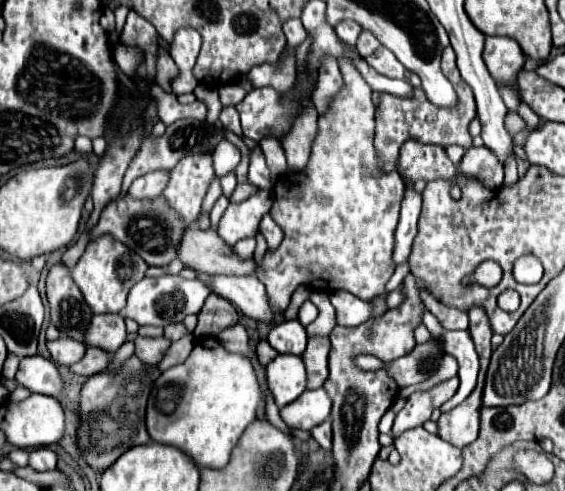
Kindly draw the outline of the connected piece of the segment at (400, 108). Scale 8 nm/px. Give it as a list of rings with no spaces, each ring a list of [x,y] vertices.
[[[446,47],[442,53],[442,71],[450,79],[450,83],[456,87],[456,93],[460,97],[460,103],[456,107],[441,108],[428,103],[421,87],[414,89],[412,99],[400,99],[400,97],[382,93],[382,103],[376,111],[376,151],[380,155],[382,171],[394,171],[398,151],[408,137],[414,137],[422,143],[440,143],[444,147],[448,145],[462,145],[466,149],[472,147],[472,137],[468,135],[468,123],[477,116],[476,103],[474,103],[472,89],[464,83],[464,79],[458,73],[456,55],[452,47]]]

